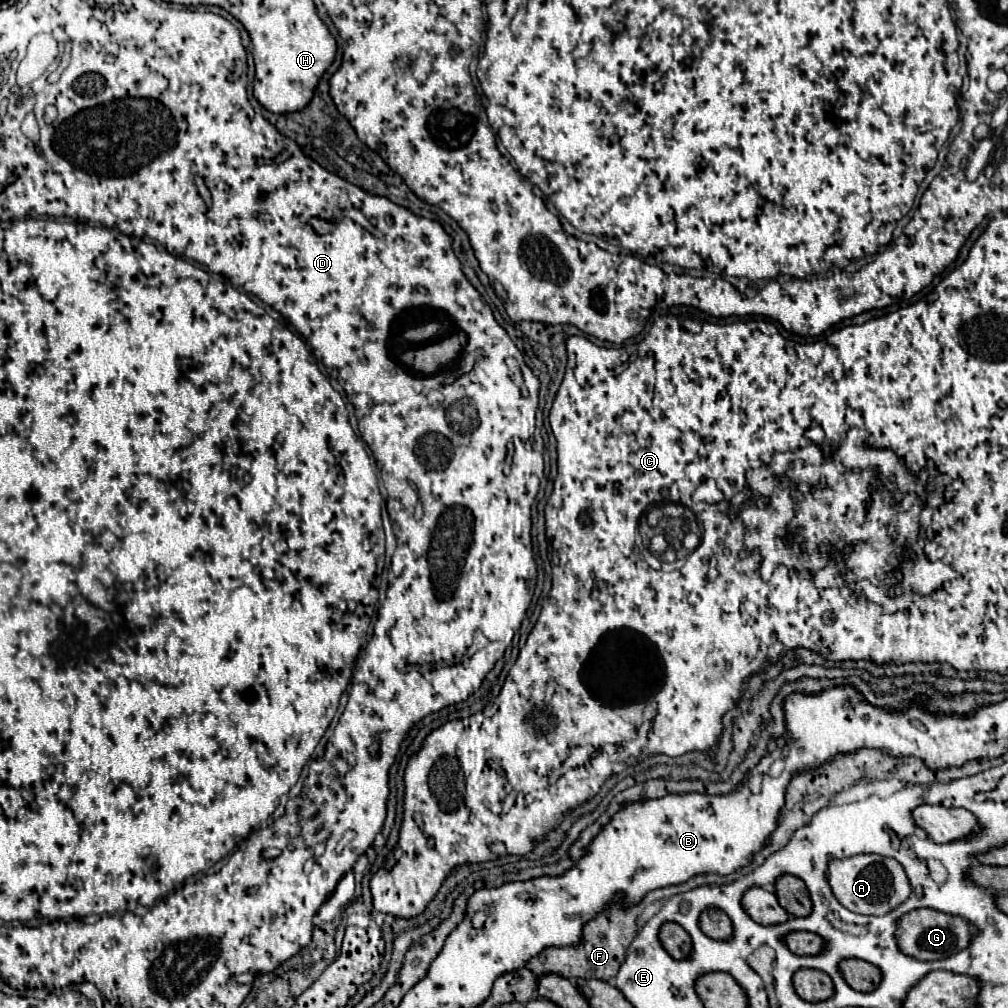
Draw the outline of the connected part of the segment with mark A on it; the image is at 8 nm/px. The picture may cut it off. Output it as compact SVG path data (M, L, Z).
M875 853L831 861L827 879L839 903L849 911L863 915L887 915L911 895L911 885L901 863L891 857L881 857Z

